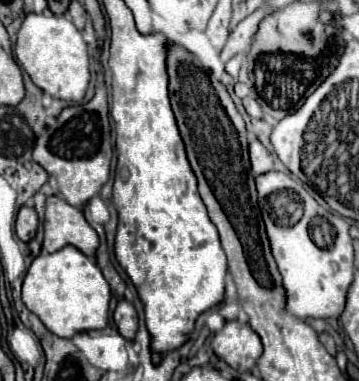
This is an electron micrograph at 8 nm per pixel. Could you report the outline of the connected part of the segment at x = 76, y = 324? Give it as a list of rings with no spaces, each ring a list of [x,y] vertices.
[[[66,246],[51,254],[41,251],[34,258],[24,278],[22,300],[26,308],[60,338],[72,338],[76,332],[104,330],[108,324],[110,286],[100,268],[74,246]]]

